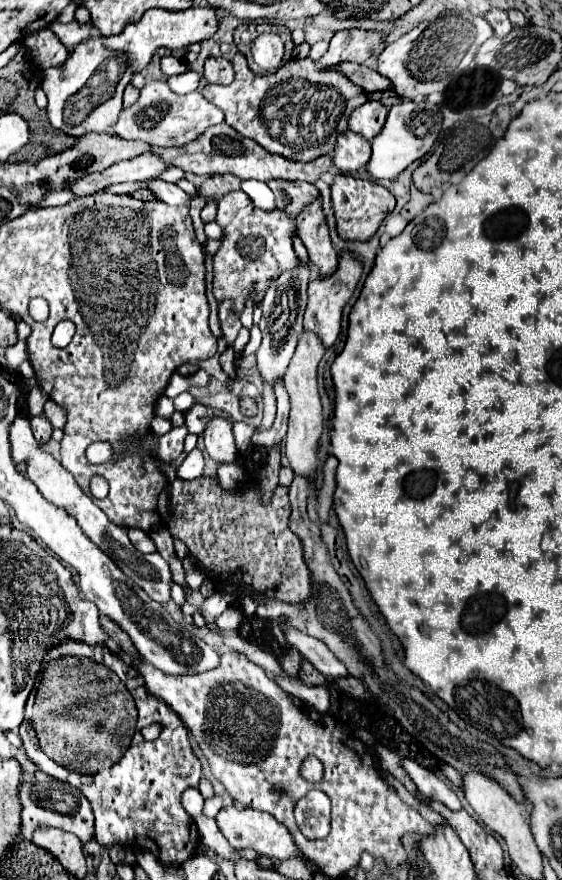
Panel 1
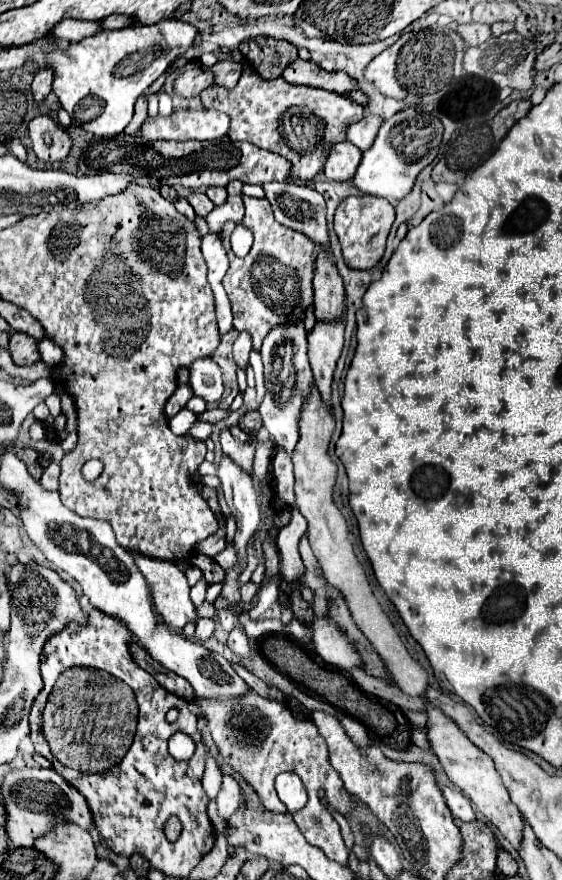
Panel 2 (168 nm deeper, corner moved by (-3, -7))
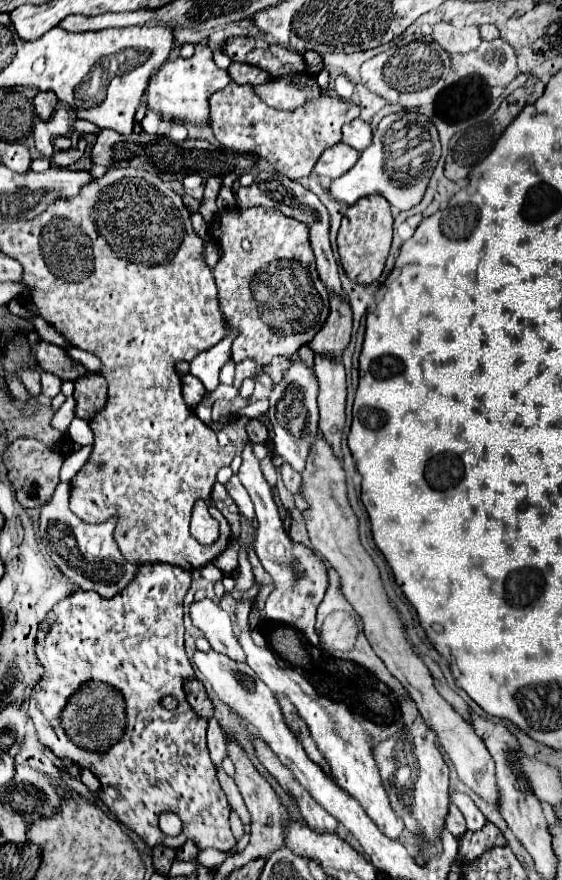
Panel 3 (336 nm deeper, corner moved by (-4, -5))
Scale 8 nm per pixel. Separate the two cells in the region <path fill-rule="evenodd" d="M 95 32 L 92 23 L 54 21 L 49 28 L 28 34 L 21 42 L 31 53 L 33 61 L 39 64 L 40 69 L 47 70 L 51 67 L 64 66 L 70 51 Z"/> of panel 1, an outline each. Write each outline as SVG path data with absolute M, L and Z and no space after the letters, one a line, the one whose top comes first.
M58 21L52 22L49 27L58 39L62 41L65 48L71 51L80 42L86 41L87 38L93 36L96 30L92 27L92 23L78 23L72 21L70 23L60 23Z
M42 28L38 32L28 34L21 42L31 53L33 61L43 70L64 66L70 53L50 28Z

